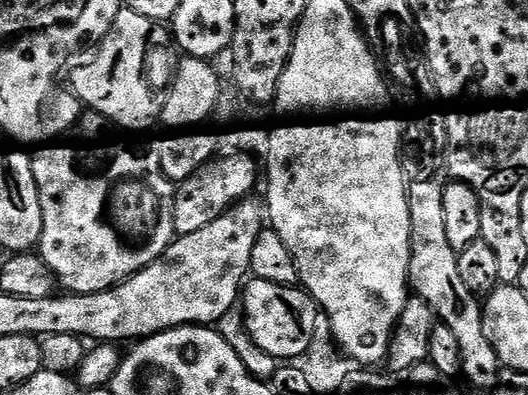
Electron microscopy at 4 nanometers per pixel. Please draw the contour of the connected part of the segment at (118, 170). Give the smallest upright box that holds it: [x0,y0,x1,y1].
[32,110,176,294]

